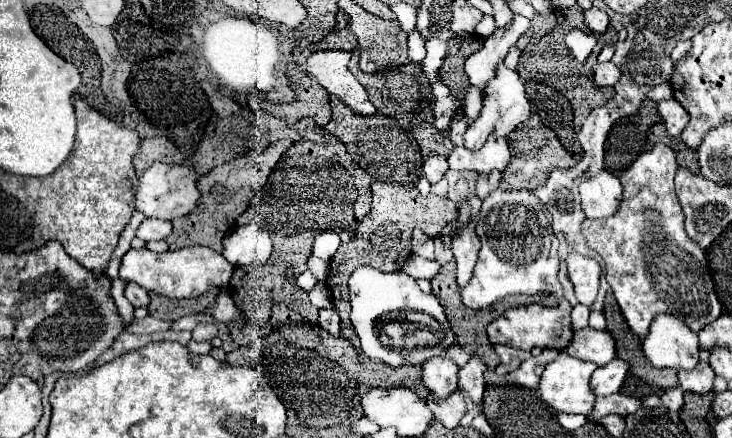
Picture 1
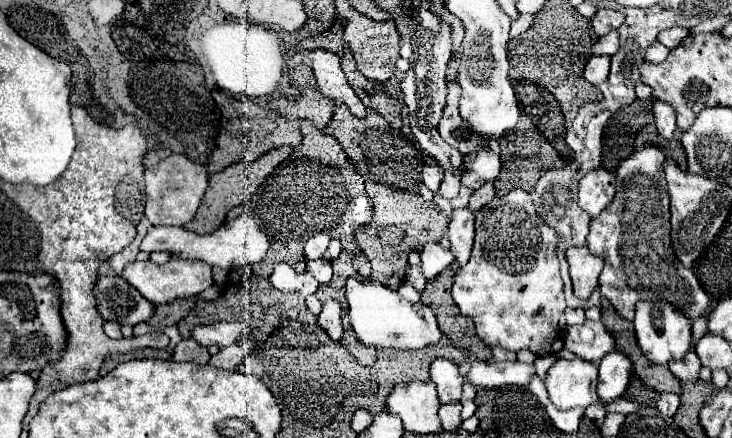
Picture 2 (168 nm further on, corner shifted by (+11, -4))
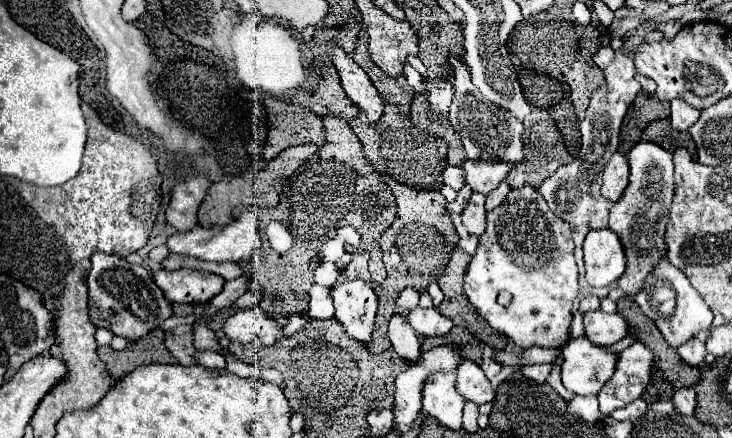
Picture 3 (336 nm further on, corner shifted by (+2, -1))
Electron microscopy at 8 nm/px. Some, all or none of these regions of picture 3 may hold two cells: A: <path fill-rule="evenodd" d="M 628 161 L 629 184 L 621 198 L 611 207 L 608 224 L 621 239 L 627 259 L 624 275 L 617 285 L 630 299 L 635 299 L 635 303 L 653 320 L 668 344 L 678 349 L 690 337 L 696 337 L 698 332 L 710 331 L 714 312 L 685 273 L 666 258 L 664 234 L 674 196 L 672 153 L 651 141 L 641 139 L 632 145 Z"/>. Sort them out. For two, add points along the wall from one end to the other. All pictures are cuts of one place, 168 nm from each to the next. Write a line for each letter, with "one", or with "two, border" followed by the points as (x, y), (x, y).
A: two, border (665, 258), (662, 257), (646, 275), (634, 298)

